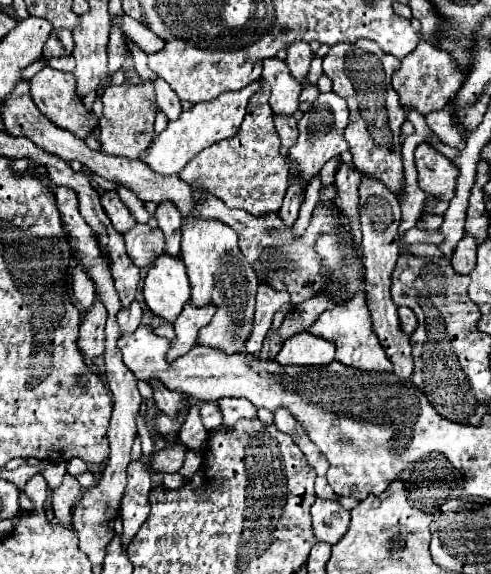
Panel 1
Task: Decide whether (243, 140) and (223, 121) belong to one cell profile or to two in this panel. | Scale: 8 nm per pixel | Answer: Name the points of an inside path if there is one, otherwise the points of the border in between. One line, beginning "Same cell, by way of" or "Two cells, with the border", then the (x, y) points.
Two cells, with the border (200, 154), (209, 146), (221, 140), (232, 138), (237, 134), (245, 119), (246, 107), (253, 95)

